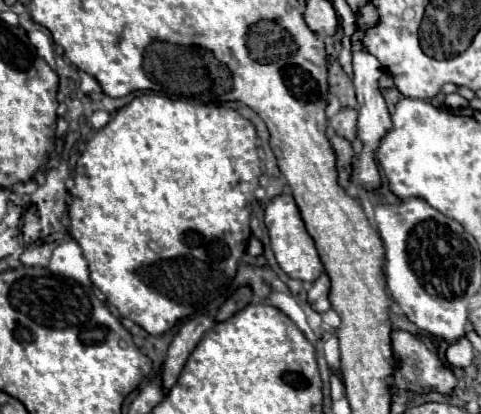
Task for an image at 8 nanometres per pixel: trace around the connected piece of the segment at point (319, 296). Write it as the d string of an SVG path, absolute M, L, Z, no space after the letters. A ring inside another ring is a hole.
M325 272L311 284L311 288L307 292L307 300L313 306L313 310L317 310L317 312L325 312L331 308L331 304L329 304L329 276Z

